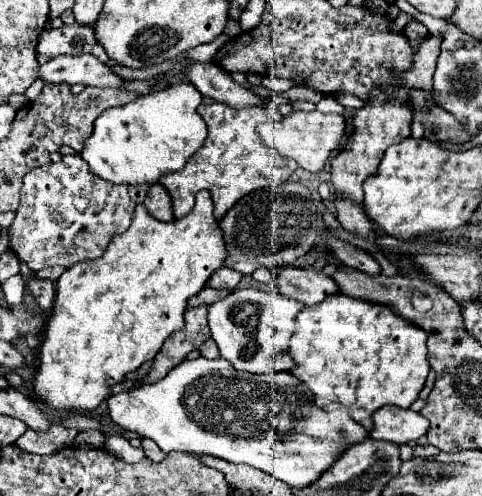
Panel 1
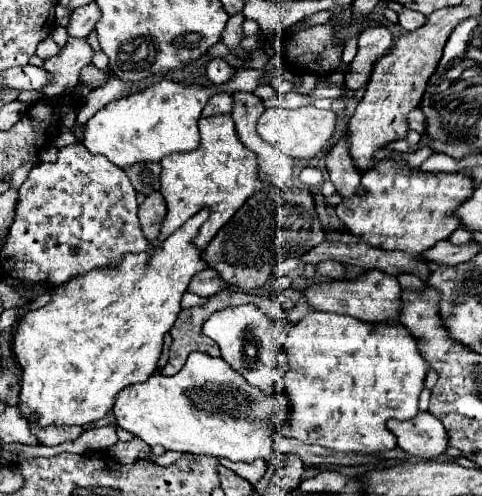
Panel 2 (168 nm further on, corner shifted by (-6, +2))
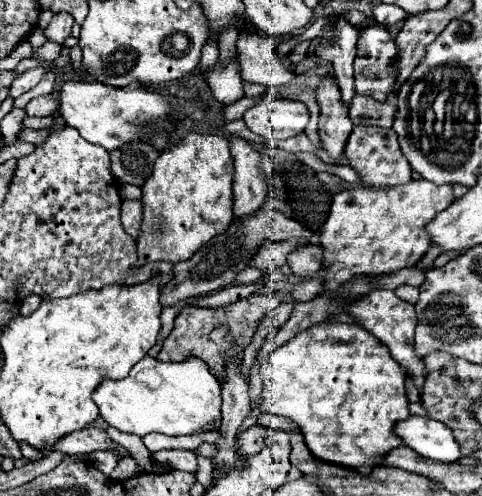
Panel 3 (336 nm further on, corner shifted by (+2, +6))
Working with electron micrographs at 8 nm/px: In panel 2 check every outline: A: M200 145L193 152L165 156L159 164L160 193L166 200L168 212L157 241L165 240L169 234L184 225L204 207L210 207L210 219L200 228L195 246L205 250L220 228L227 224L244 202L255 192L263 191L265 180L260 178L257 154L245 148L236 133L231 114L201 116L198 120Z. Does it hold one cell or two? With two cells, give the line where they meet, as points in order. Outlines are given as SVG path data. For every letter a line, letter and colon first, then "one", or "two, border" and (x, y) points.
A: one

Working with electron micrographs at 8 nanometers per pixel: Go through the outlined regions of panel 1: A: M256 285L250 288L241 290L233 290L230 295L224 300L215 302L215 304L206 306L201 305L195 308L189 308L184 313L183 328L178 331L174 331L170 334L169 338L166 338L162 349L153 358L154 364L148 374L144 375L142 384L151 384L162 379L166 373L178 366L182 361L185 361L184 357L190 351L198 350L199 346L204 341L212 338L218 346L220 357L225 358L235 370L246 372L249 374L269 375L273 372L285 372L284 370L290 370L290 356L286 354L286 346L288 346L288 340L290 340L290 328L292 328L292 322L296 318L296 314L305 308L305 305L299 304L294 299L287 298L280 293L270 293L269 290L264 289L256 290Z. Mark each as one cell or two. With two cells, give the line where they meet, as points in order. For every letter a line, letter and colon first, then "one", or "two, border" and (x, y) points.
A: two, border (209, 306), (206, 311), (206, 320), (211, 337)

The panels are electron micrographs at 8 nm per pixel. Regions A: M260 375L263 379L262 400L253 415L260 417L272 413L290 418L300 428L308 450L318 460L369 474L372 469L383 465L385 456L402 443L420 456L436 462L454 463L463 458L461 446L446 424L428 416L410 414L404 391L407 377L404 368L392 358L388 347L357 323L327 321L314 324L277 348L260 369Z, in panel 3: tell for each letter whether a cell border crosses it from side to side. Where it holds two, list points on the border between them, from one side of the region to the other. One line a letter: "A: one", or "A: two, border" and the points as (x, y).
A: two, border (411, 415), (400, 420), (394, 426), (395, 433), (403, 442)

